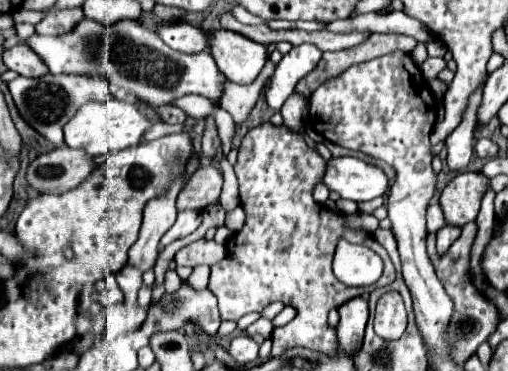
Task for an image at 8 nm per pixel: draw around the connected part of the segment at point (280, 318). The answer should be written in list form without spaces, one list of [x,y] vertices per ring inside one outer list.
[[[285,306],[284,309],[272,320],[274,328],[286,325],[295,317],[295,315],[295,308]]]

